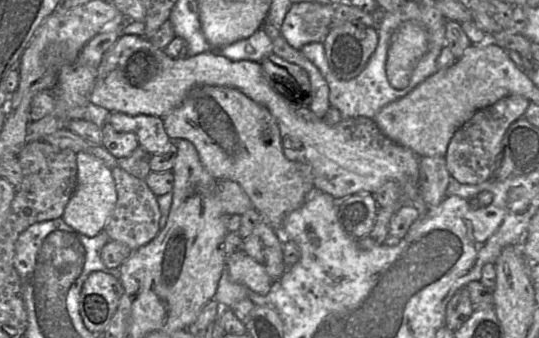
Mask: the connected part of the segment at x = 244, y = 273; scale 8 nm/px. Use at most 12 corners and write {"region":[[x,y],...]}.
{"region":[[244,251],[227,256],[231,281],[266,295],[273,281]]}

